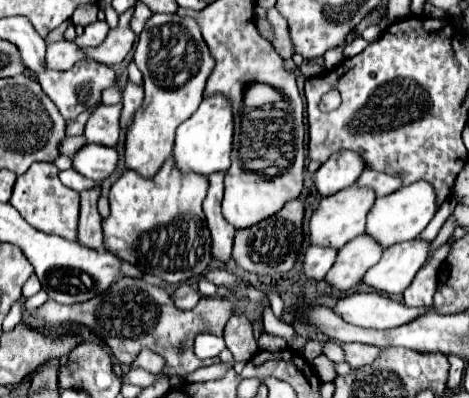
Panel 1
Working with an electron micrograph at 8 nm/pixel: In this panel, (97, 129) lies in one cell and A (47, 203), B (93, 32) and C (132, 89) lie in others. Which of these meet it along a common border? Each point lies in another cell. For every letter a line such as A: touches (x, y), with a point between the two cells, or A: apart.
A: apart
B: apart
C: touches (119, 118)

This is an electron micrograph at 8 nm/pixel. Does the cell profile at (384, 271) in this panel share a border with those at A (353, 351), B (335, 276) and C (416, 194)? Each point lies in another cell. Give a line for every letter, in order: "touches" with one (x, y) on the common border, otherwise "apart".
A: apart
B: touches (374, 266)
C: touches (401, 242)

